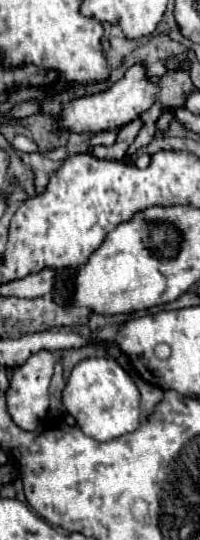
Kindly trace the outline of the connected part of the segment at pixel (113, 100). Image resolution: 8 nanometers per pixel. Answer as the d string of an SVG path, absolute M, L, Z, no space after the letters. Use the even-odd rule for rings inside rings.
M134 64L128 68L124 78L112 84L106 92L98 92L92 96L76 98L64 106L64 114L60 118L60 126L70 128L74 132L102 132L126 126L130 120L136 120L142 112L146 112L158 98L160 86L152 82L152 74L144 64Z

